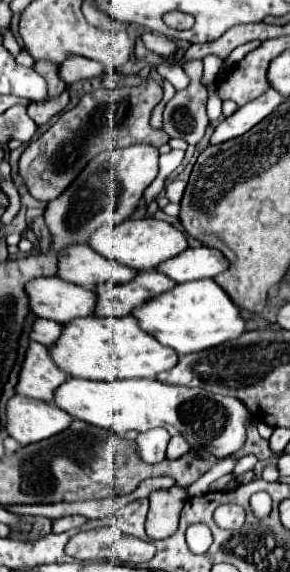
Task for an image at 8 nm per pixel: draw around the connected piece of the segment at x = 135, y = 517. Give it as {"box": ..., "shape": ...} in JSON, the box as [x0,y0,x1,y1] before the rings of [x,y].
{"box":[126,498,150,540],"shape":[[[148,498],[134,500],[134,502],[130,502],[130,506],[126,506],[126,524],[130,524],[128,532],[142,540],[150,540],[144,532],[146,514],[148,514]]]}

